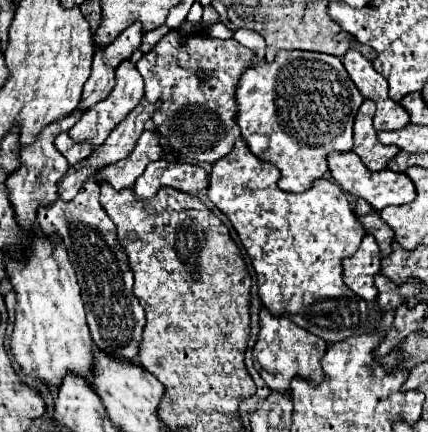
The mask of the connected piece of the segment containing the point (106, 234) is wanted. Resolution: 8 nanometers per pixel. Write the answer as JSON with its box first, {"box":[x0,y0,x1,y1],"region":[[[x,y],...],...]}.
{"box":[37,176,145,362],"region":[[[95,176],[87,178],[83,190],[79,190],[71,202],[57,198],[49,206],[41,206],[37,212],[37,224],[43,234],[59,234],[65,242],[81,286],[93,342],[101,350],[115,354],[115,358],[137,362],[145,312],[133,294],[133,272],[129,268],[127,254],[117,240],[115,224],[99,204],[99,184]]]}

